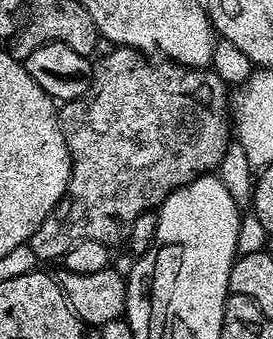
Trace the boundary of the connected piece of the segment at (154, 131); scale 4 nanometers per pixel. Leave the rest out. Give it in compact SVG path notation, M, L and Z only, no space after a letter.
M115 47L100 63L96 62L86 95L58 108L59 124L71 154L67 212L60 219L58 214L51 214L31 234L29 246L36 260L62 260L74 243L86 239L122 244L129 239L131 226L139 214L158 208L170 191L184 187L198 175L214 172L233 139L227 91L228 84L210 69L188 69L170 61L152 61L131 47Z

